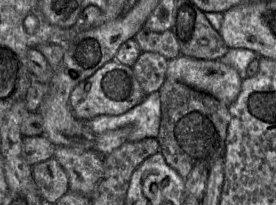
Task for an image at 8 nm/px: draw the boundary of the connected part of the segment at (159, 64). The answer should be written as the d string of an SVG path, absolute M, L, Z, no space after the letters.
M143 52L134 65L133 72L146 95L159 91L166 80L168 60L155 52Z

